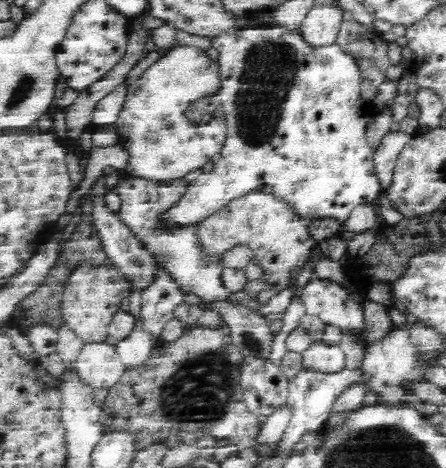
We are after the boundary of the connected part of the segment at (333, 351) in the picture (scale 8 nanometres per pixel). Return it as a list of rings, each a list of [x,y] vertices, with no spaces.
[[[314,341],[300,354],[302,366],[308,370],[322,373],[340,372],[344,368],[344,352],[340,345],[326,344],[324,341]]]

